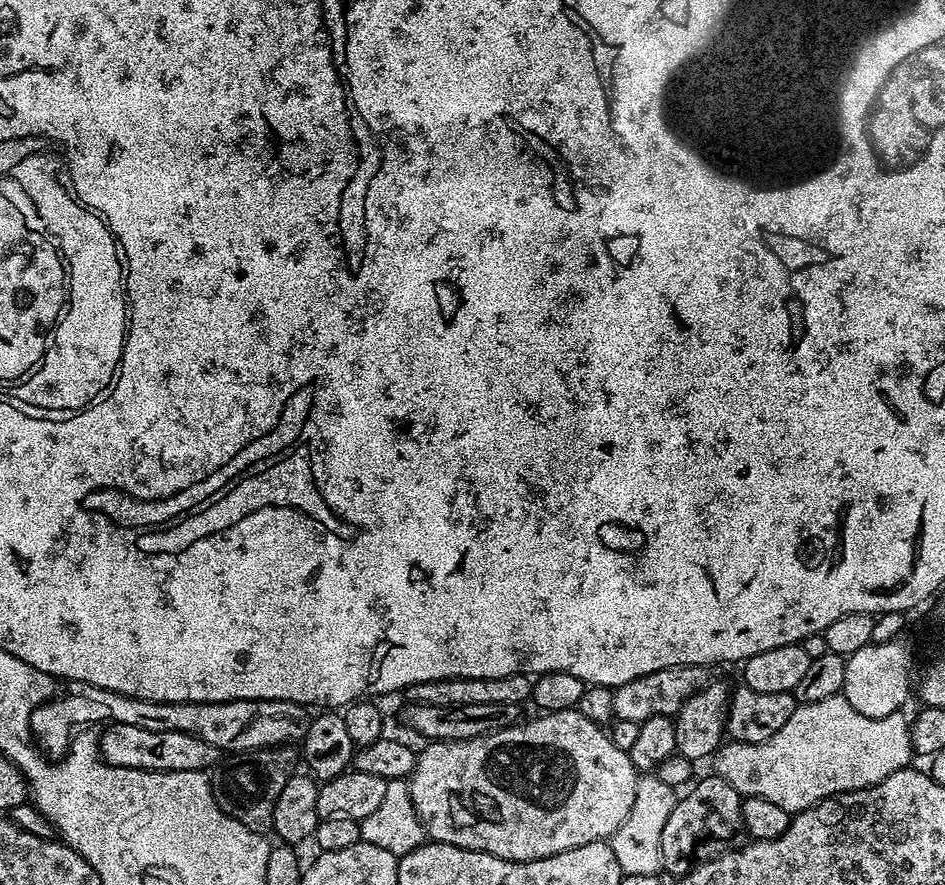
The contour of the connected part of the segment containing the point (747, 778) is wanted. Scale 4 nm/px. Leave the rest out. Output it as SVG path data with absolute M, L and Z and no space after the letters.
M842 694L831 696L830 698L822 698L822 702L810 702L809 704L799 705L794 710L794 714L790 714L790 719L787 720L786 726L782 726L782 730L778 730L778 734L774 734L774 738L770 738L766 742L761 744L725 743L715 753L714 761L716 760L716 768L714 768L714 772L715 775L721 776L726 782L730 782L730 786L734 786L734 790L738 790L741 797L766 798L766 802L775 802L778 806L782 806L782 810L795 814L806 810L810 806L814 806L818 802L822 802L826 798L836 796L839 792L853 792L859 788L869 788L878 782L882 782L882 778L888 778L890 774L909 767L914 760L912 741L910 739L910 724L907 719L904 721L902 717L903 715L897 714L887 716L881 720L866 718L862 714L858 714L858 710L854 710L854 706L850 706L850 702Z

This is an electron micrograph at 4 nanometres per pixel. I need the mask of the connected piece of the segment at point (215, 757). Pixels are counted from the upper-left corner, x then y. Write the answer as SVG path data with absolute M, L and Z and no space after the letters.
M109 723L108 729L98 736L100 755L105 764L122 766L124 769L142 769L153 772L198 772L215 767L221 759L222 752L204 742L192 733L180 733L178 730L150 731L136 725Z

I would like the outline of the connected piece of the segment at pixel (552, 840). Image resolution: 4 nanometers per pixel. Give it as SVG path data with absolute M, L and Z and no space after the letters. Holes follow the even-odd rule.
M576 708L546 712L537 717L537 720L525 719L478 738L437 740L419 749L414 770L407 777L408 789L424 831L435 843L489 852L503 860L537 860L586 846L586 842L608 840L618 826L626 822L626 814L630 814L630 806L634 806L638 779L628 754L614 746L605 729L603 732ZM484 752L488 752L486 756L490 760L464 760L464 756L474 758L474 754L484 756Z

